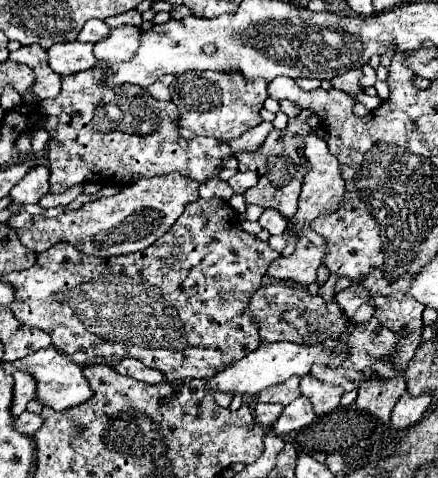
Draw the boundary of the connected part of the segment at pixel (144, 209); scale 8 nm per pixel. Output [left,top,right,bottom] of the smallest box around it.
[16,172,198,256]

